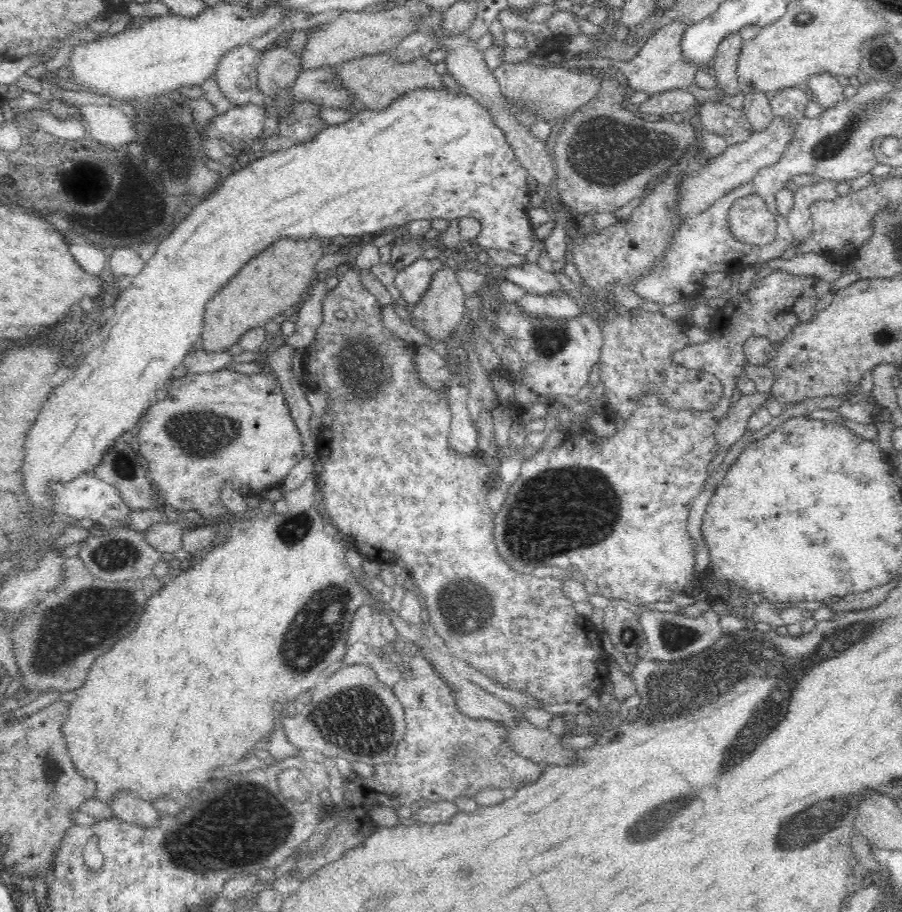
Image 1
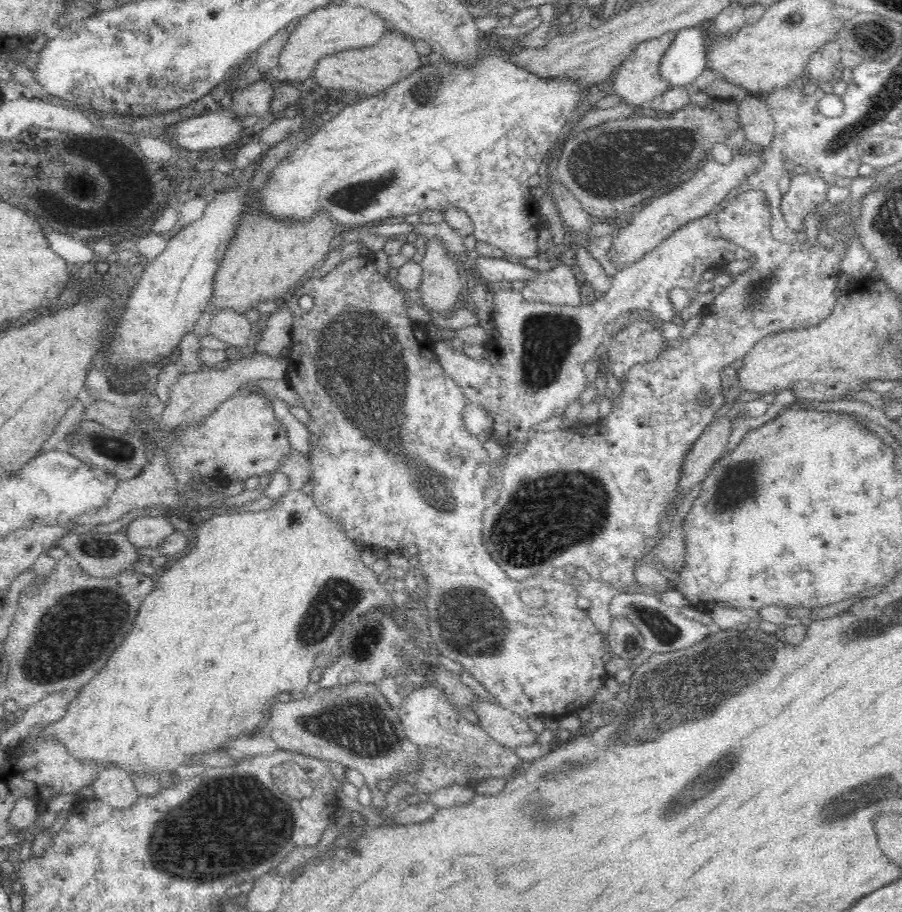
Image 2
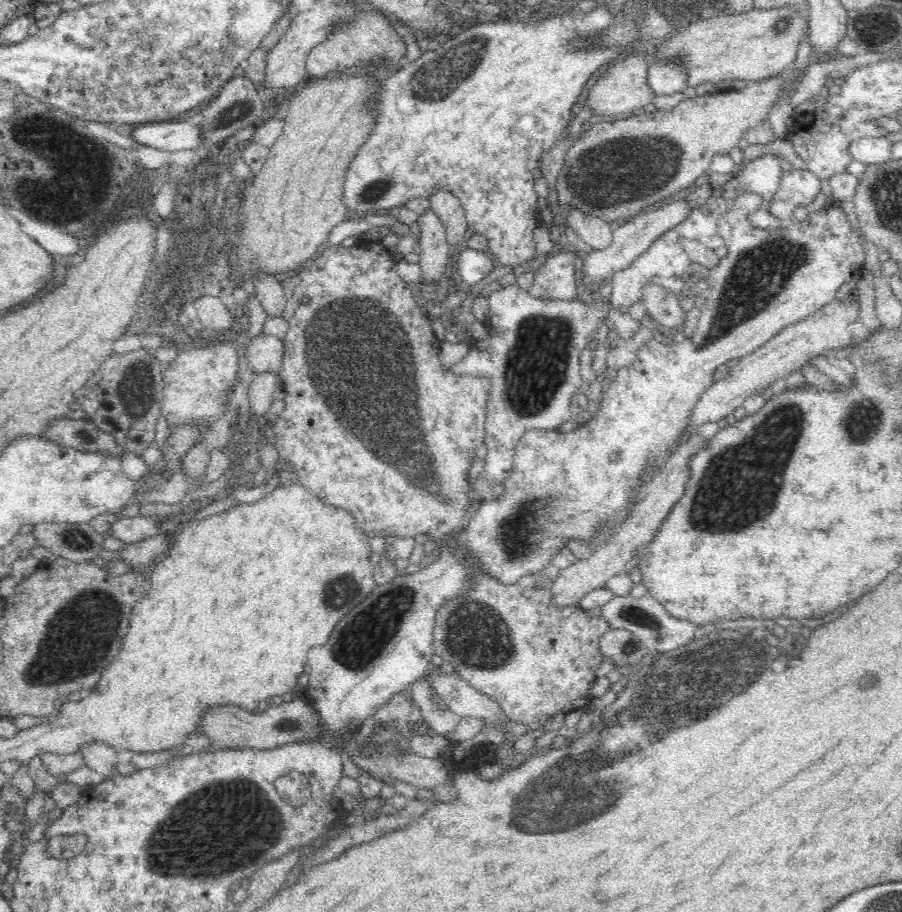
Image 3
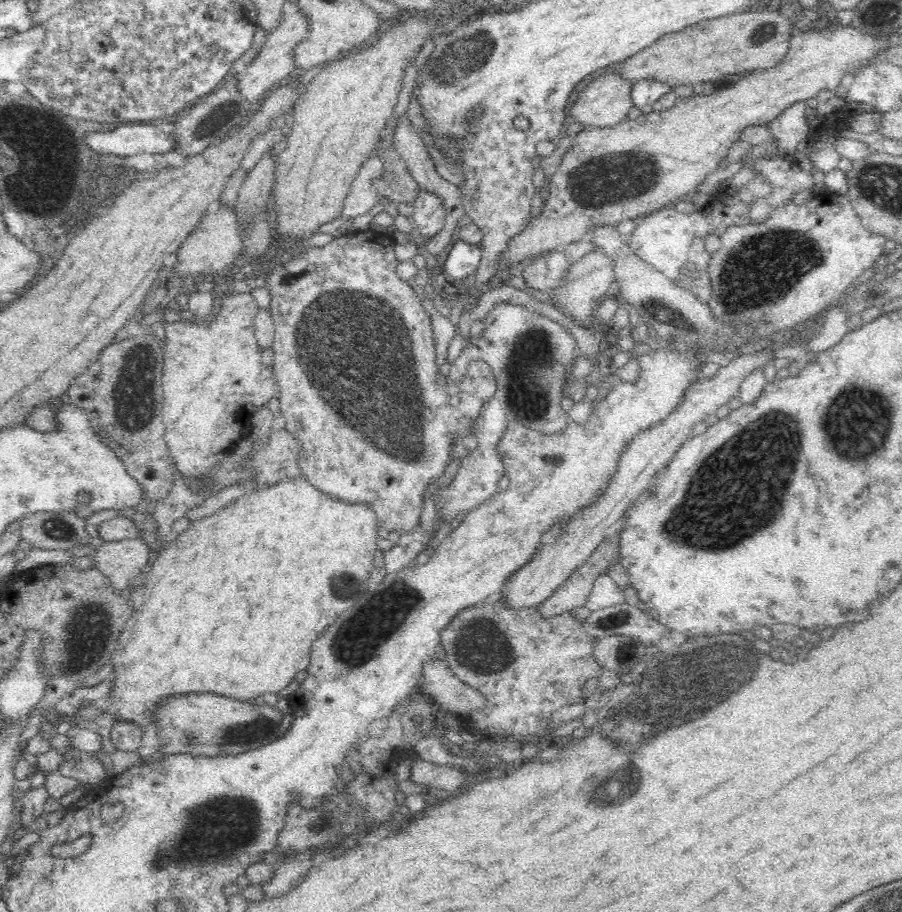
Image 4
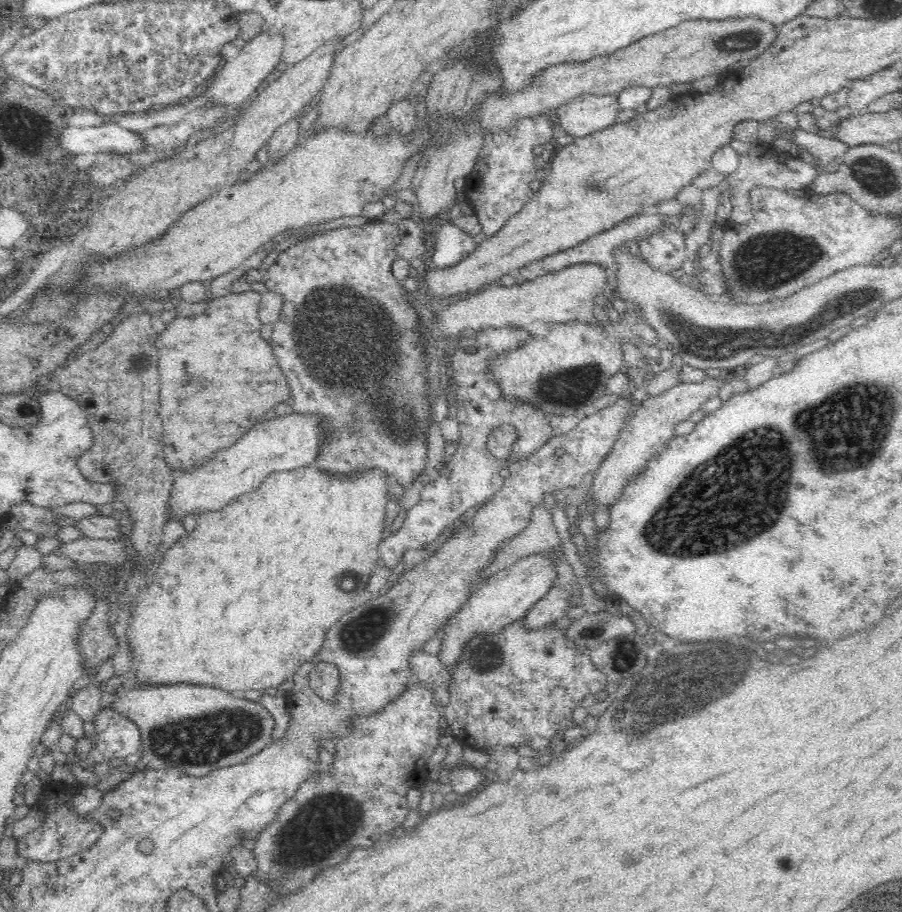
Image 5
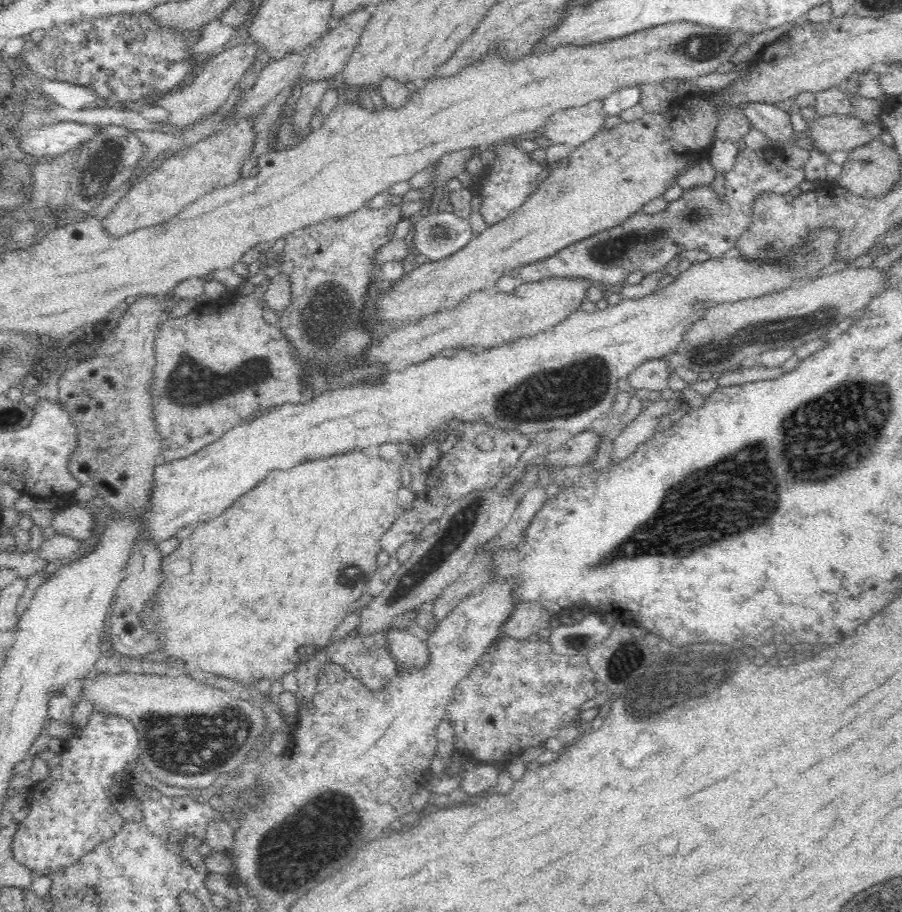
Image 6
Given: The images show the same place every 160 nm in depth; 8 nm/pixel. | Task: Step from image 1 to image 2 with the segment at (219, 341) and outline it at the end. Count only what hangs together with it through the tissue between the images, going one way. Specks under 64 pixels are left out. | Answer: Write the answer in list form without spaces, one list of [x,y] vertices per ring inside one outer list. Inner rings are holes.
[[[252,209],[241,216],[239,226],[228,244],[224,258],[219,262],[212,300],[216,309],[234,309],[241,315],[250,308],[256,309],[258,303],[262,301],[285,301],[292,288],[326,260],[331,250],[332,239],[338,235],[338,228],[332,217],[322,212],[314,213],[307,221],[298,221],[298,219],[288,221]]]

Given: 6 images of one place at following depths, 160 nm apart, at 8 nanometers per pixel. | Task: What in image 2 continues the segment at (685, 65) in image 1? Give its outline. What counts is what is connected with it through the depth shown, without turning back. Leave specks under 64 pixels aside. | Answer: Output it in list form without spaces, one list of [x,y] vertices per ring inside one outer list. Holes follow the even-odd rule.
[[[666,31],[660,38],[641,43],[628,58],[619,64],[618,72],[616,72],[612,82],[612,90],[616,92],[616,96],[622,98],[622,103],[634,104],[640,109],[672,88],[672,86],[669,86],[669,82],[659,75],[659,64],[670,44],[674,42],[676,34],[677,32],[674,31]]]

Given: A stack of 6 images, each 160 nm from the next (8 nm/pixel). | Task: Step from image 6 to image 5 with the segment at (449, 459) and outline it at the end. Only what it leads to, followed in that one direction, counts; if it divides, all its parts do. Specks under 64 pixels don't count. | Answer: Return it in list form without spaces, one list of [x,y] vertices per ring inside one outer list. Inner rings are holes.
[[[502,326],[502,328],[484,328],[473,335],[462,335],[459,338],[450,363],[454,370],[454,380],[461,439],[452,460],[440,470],[440,475],[420,491],[420,500],[406,513],[406,520],[396,532],[386,533],[379,544],[381,564],[393,569],[403,554],[411,549],[420,549],[444,534],[446,527],[454,524],[464,512],[472,506],[484,504],[488,498],[500,490],[505,478],[500,475],[500,469],[509,466],[509,460],[501,460],[491,455],[487,449],[490,433],[503,425],[512,425],[518,429],[518,438],[512,446],[512,457],[524,459],[535,454],[551,438],[552,426],[546,422],[546,414],[534,410],[530,404],[510,404],[504,400],[504,395],[498,383],[486,372],[488,358],[500,354],[504,350],[516,348],[525,343],[532,335],[525,328]],[[484,368],[484,372],[482,372]]]

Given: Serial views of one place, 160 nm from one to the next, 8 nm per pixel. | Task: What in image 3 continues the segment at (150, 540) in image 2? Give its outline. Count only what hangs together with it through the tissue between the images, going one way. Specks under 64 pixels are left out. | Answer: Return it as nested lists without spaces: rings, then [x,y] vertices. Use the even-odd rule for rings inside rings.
[[[138,514],[134,517],[119,518],[118,521],[112,524],[109,532],[110,537],[130,544],[158,535],[160,526],[150,517],[142,517]]]

